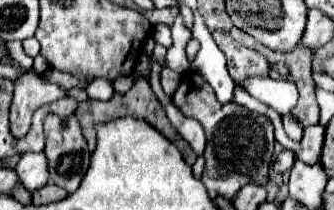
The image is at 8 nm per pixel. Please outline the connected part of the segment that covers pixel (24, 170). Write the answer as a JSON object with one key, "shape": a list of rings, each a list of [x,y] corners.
{"shape":[[[24,153],[16,165],[18,179],[28,191],[34,191],[48,181],[48,163],[44,153]]]}

